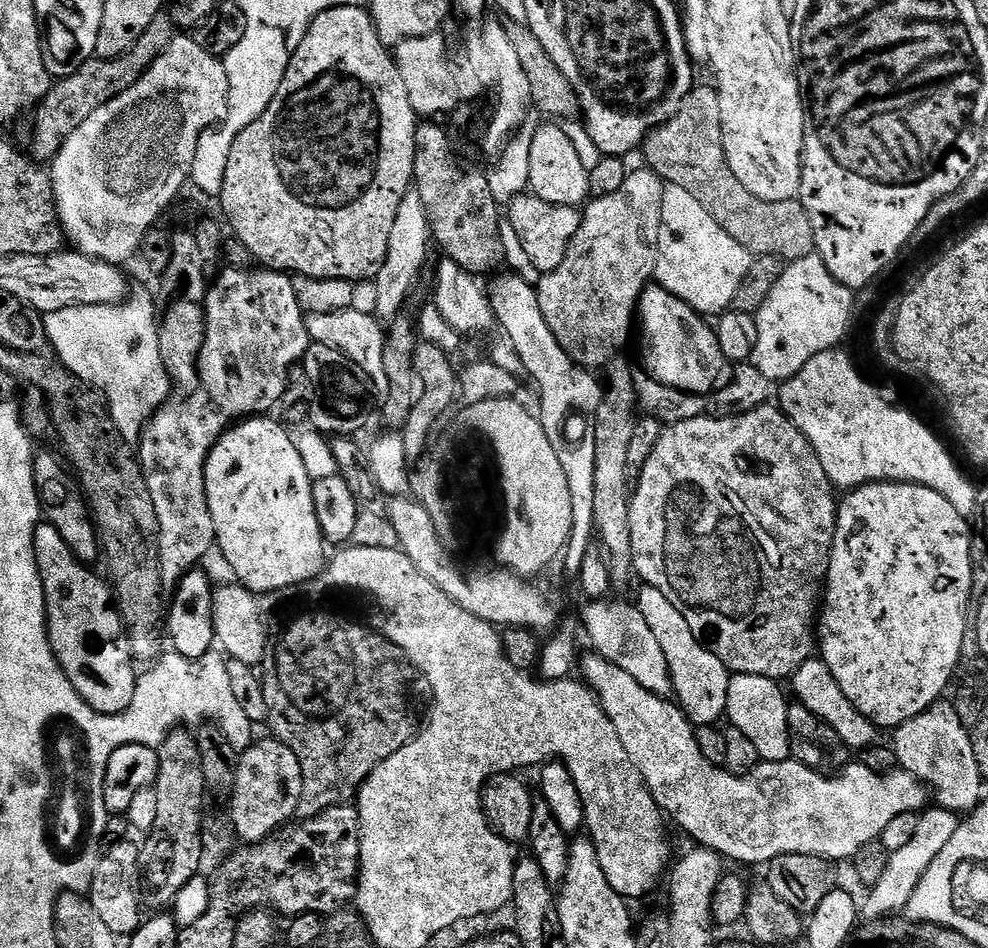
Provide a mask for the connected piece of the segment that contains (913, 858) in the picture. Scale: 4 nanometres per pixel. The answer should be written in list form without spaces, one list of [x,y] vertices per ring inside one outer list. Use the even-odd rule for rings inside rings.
[[[932,806],[925,809],[919,815],[917,831],[910,838],[910,841],[906,842],[906,845],[902,848],[889,853],[886,869],[883,870],[882,876],[875,883],[875,886],[867,891],[866,895],[868,896],[865,902],[863,900],[861,903],[861,915],[868,920],[881,919],[903,911],[913,890],[917,888],[918,882],[921,881],[922,874],[929,868],[930,862],[938,856],[938,852],[953,838],[959,821],[959,815],[946,808]]]

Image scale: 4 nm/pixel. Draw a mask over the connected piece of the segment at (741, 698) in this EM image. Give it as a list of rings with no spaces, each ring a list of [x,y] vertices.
[[[735,673],[729,679],[728,710],[726,720],[731,727],[742,730],[746,738],[758,749],[761,761],[782,762],[792,756],[792,743],[788,729],[789,697],[784,697],[784,692],[777,681],[759,676],[758,674]]]

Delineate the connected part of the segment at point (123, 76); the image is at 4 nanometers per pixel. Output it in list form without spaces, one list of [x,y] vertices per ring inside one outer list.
[[[167,11],[159,12],[154,22],[146,26],[146,34],[142,34],[142,38],[134,42],[129,52],[123,52],[112,60],[93,58],[74,74],[57,79],[35,109],[36,141],[32,144],[31,155],[40,162],[51,161],[58,149],[64,145],[64,139],[78,126],[82,126],[82,122],[86,122],[86,118],[90,118],[94,110],[101,108],[112,97],[130,90],[130,86],[134,86],[134,82],[138,82],[138,78],[146,74],[148,67],[168,49],[177,32],[171,15]]]

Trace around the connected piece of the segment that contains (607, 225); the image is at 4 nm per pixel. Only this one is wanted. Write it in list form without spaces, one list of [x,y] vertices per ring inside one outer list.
[[[647,166],[629,171],[626,182],[614,194],[595,197],[583,209],[578,226],[578,234],[570,242],[566,250],[566,258],[562,258],[553,271],[545,273],[536,289],[539,296],[539,309],[546,319],[546,324],[570,354],[570,358],[580,367],[596,370],[596,367],[607,365],[617,355],[616,352],[628,340],[628,331],[633,331],[634,317],[638,312],[640,293],[648,287],[656,271],[656,243],[662,222],[662,198],[665,181],[657,172]]]

